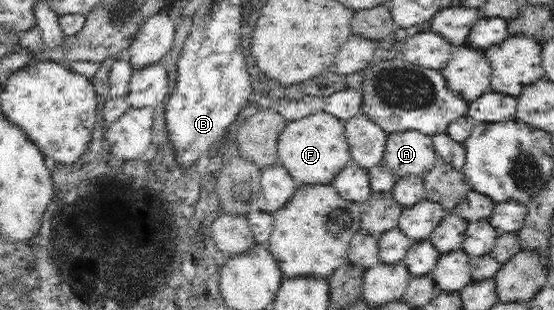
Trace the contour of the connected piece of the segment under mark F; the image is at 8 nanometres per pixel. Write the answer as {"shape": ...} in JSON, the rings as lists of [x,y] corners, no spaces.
{"shape":[[[325,112],[288,122],[277,140],[279,164],[287,169],[296,188],[331,183],[335,175],[349,164],[349,152],[344,122]]]}

